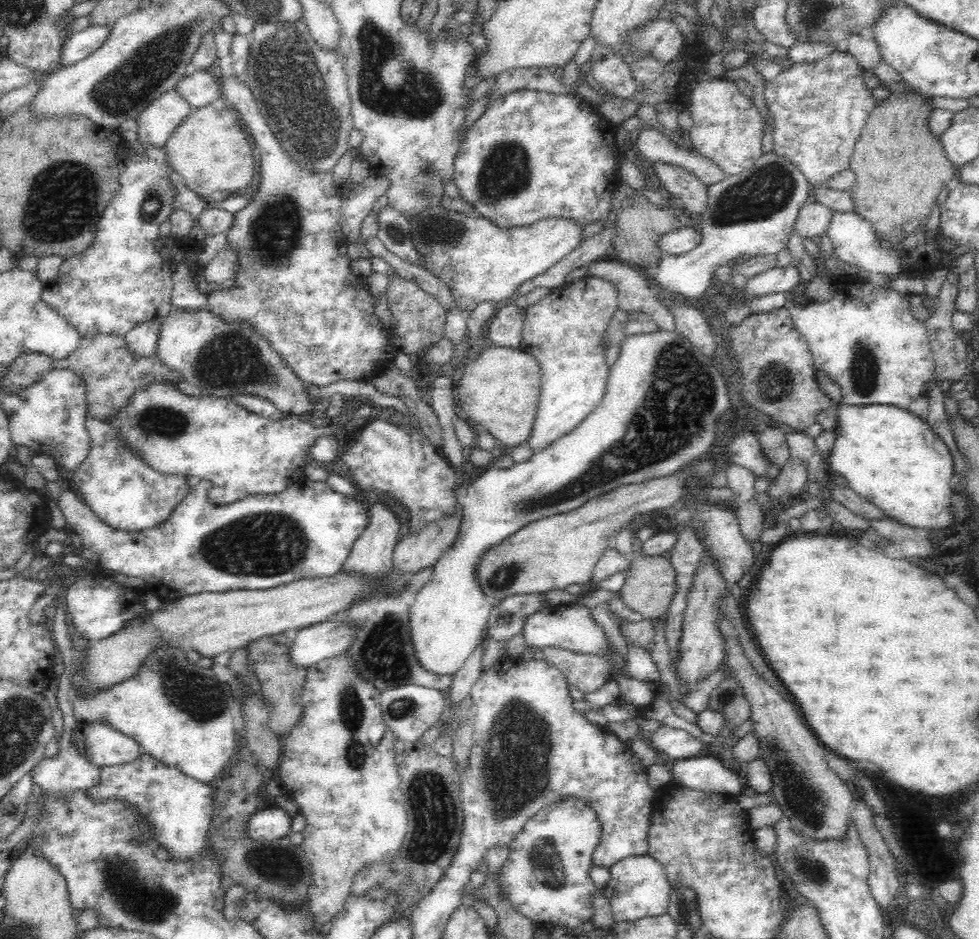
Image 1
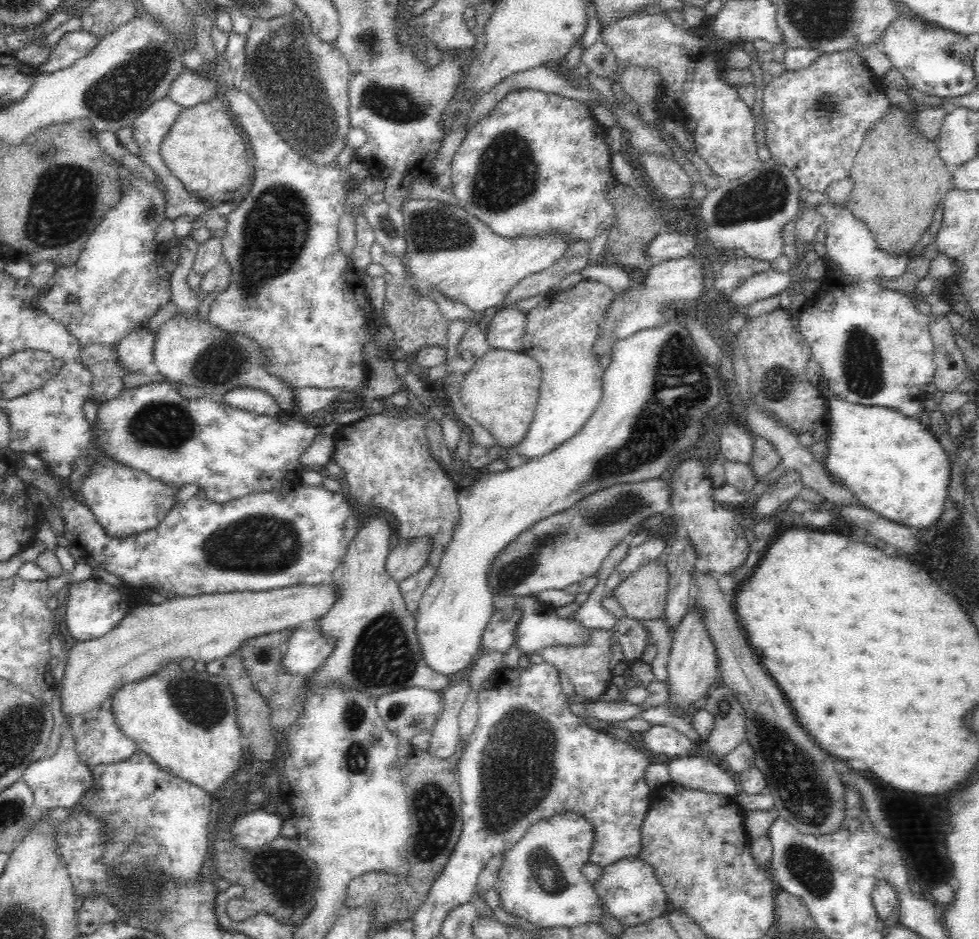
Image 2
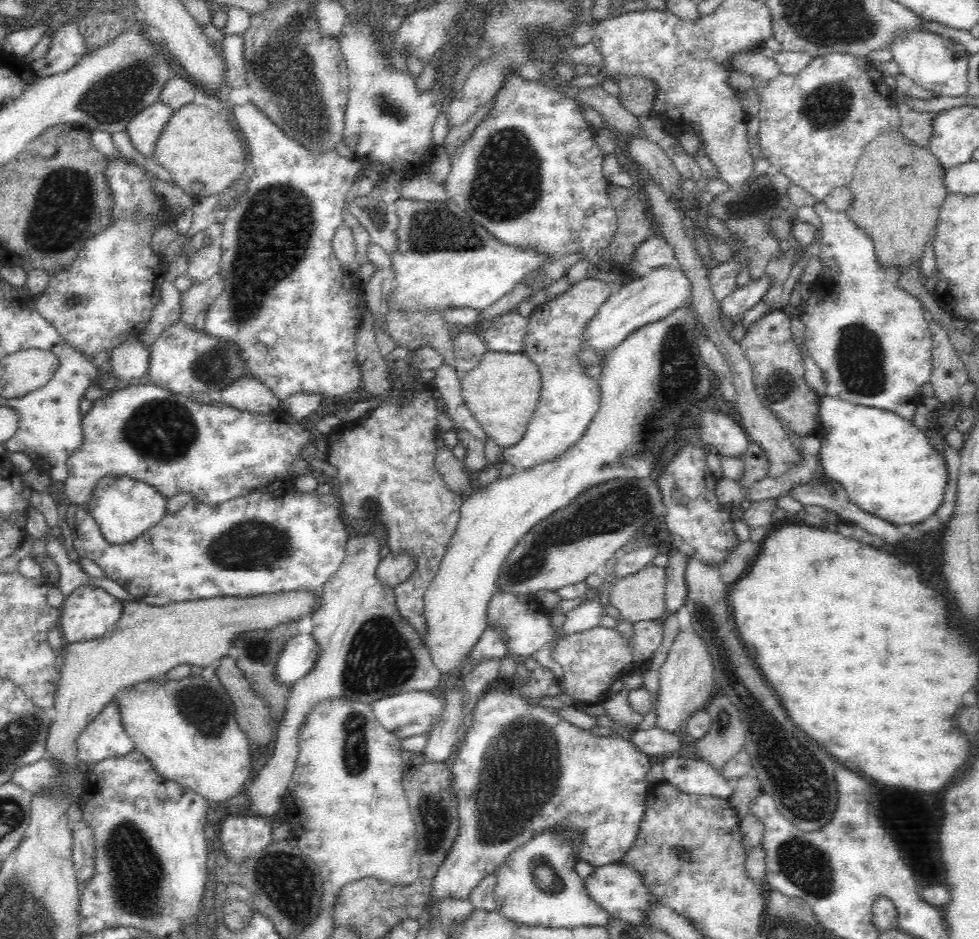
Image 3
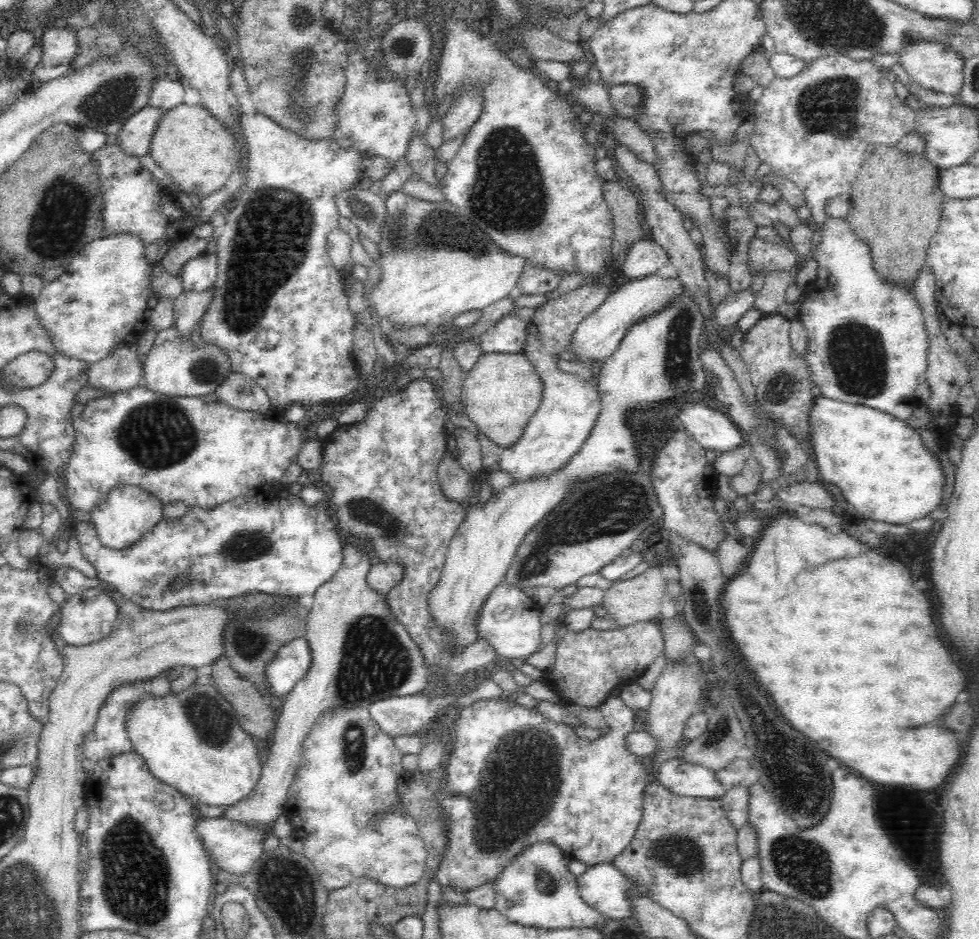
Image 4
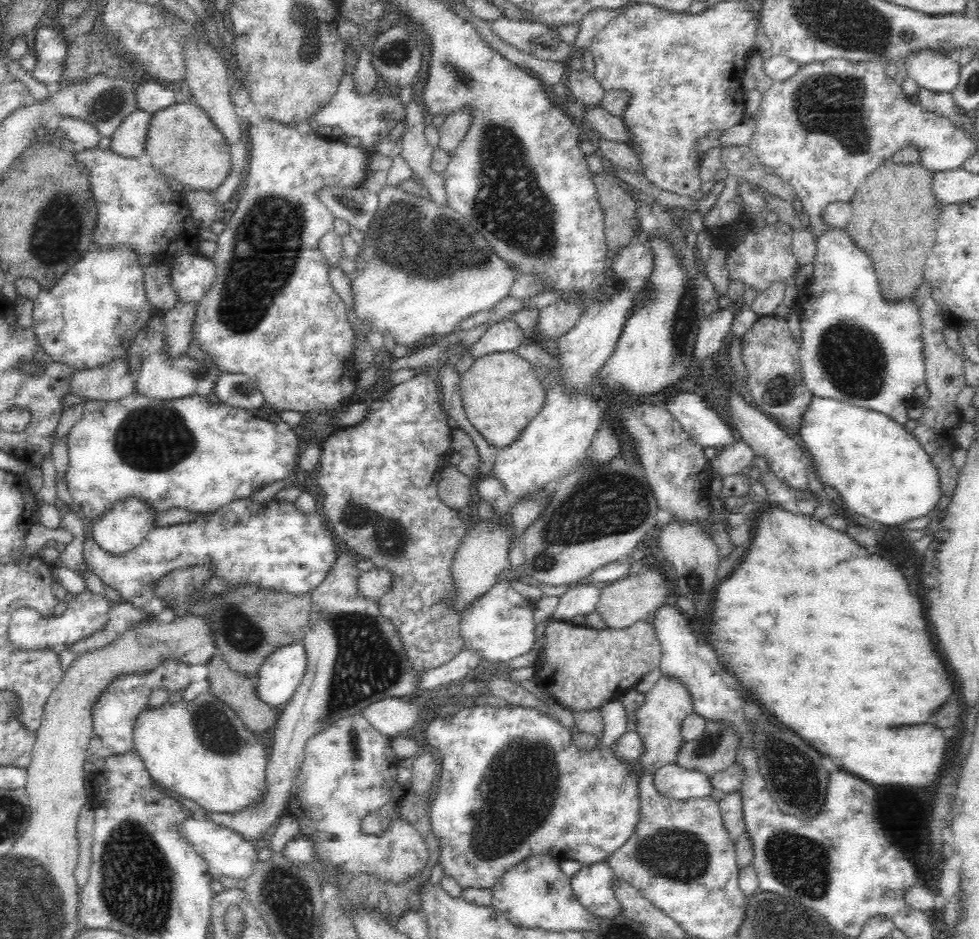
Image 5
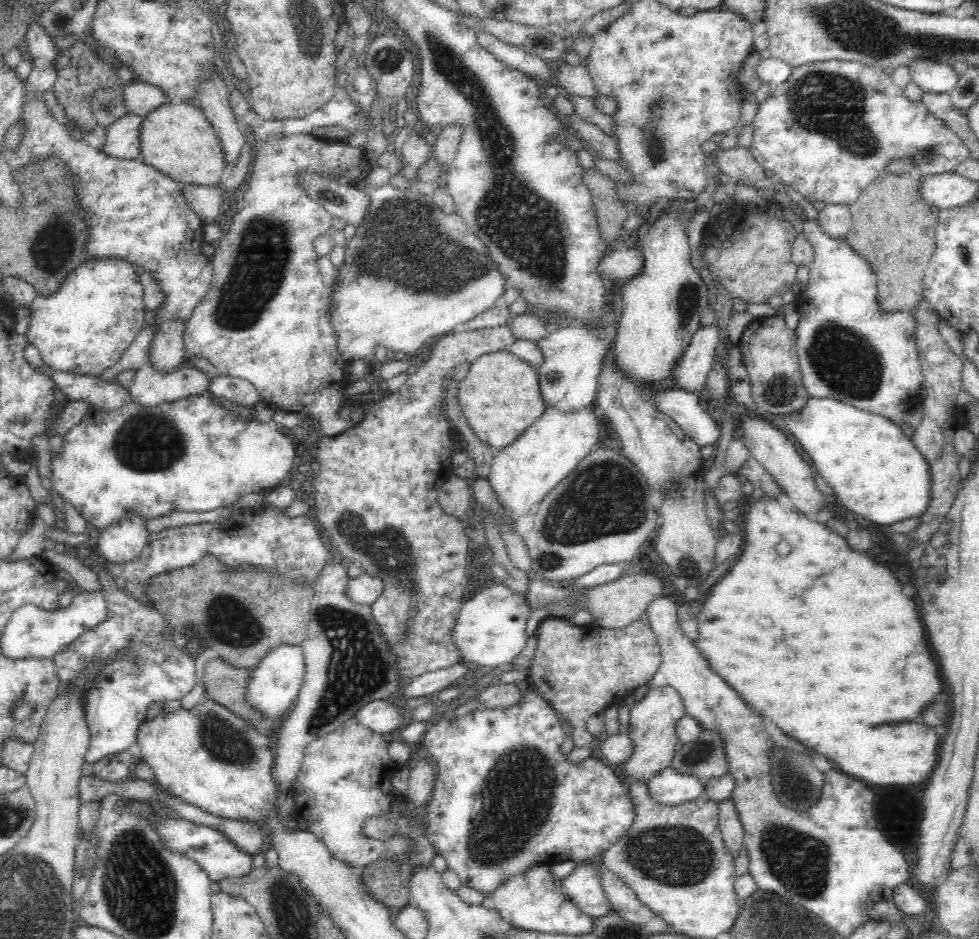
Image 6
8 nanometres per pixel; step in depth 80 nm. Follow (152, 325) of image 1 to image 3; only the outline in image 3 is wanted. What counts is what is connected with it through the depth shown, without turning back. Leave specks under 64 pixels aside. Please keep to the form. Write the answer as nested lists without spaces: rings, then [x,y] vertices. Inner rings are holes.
[[[130,335],[122,344],[111,352],[112,368],[118,375],[118,380],[130,382],[140,379],[148,373],[150,366],[151,346],[143,342],[139,336]]]

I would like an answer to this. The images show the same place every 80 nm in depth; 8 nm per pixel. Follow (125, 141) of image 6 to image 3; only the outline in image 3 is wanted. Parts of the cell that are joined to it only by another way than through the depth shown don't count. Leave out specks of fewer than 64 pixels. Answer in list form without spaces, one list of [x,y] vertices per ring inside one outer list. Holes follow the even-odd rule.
[[[164,101],[152,103],[139,112],[128,124],[125,131],[136,150],[148,158],[148,160],[156,160],[154,153],[156,142],[160,138],[160,134],[164,132],[168,121],[172,118],[175,110]]]

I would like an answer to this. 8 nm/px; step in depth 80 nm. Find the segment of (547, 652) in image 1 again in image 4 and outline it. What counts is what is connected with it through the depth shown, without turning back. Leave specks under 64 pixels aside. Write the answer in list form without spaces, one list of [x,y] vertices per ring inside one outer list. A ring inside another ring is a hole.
[[[640,621],[630,626],[610,630],[594,630],[590,627],[582,632],[567,632],[560,624],[555,637],[558,637],[556,670],[552,670],[552,673],[545,676],[550,677],[551,685],[560,695],[563,703],[587,708],[599,707],[612,695],[613,690],[620,689],[624,684],[634,683],[634,679],[647,666],[650,666],[664,649],[664,636],[658,621]]]

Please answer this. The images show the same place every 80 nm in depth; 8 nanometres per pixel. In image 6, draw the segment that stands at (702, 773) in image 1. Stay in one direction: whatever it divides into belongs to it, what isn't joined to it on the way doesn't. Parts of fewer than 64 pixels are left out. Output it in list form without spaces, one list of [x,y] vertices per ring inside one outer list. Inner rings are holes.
[[[668,766],[648,780],[648,785],[652,796],[660,803],[678,804],[704,794],[704,781],[694,773],[680,773]]]

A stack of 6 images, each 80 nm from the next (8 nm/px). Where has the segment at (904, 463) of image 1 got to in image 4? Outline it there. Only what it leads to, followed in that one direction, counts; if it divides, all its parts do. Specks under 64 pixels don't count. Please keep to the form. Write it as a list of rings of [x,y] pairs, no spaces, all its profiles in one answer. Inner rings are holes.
[[[820,395],[810,412],[807,442],[811,442],[820,481],[837,485],[861,515],[906,525],[928,516],[942,502],[945,476],[941,460],[926,447],[919,429],[890,413]]]

